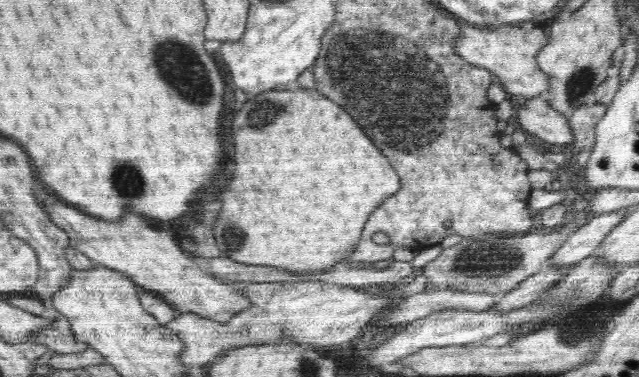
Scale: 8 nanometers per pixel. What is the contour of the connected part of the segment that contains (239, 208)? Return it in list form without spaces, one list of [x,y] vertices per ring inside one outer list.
[[[273,88],[273,90],[257,93],[255,98],[247,100],[243,108],[235,114],[231,120],[231,134],[233,134],[233,176],[231,182],[225,186],[225,190],[219,192],[217,200],[221,200],[221,212],[213,221],[213,230],[215,230],[215,240],[220,248],[221,254],[231,260],[239,263],[255,266],[269,266],[279,269],[285,269],[295,275],[312,275],[320,273],[334,264],[345,262],[347,254],[355,250],[357,242],[360,242],[363,226],[367,222],[371,212],[391,194],[399,190],[399,176],[391,168],[389,160],[381,154],[379,148],[369,140],[367,134],[359,128],[359,124],[337,104],[333,104],[329,98],[319,96],[316,90],[304,90],[299,88]]]

